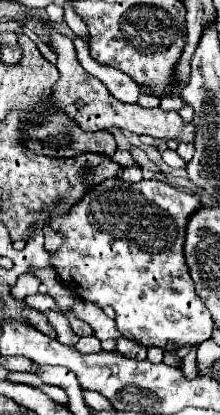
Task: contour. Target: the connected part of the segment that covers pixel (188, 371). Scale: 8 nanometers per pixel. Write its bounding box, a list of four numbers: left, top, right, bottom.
[181,345,198,379]

